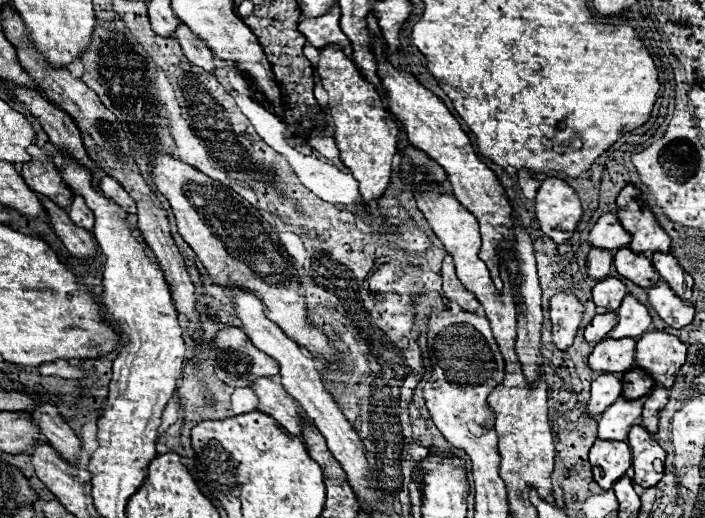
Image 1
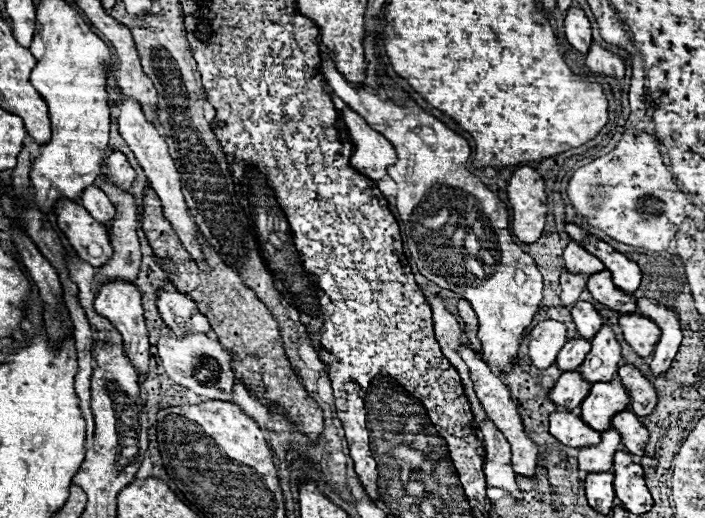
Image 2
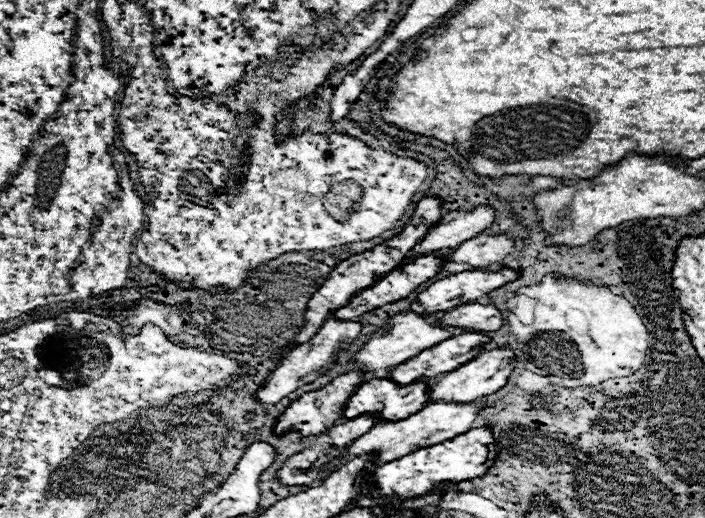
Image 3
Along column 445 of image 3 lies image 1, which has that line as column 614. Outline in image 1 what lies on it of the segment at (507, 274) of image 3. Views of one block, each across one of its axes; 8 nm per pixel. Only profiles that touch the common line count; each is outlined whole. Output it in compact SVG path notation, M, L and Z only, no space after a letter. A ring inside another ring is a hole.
M604 278L592 288L592 298L596 306L612 310L612 312L618 310L624 296L626 296L626 286L616 278Z

